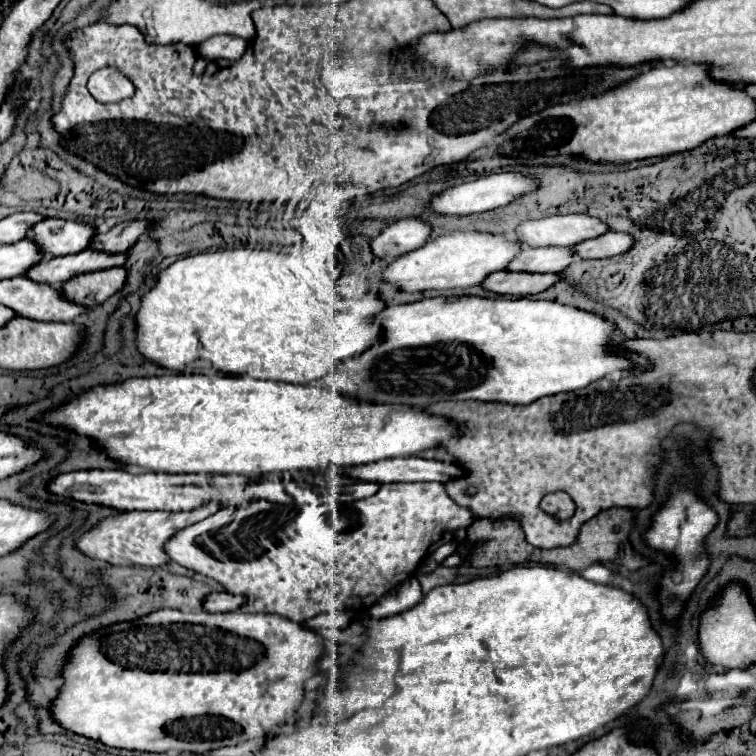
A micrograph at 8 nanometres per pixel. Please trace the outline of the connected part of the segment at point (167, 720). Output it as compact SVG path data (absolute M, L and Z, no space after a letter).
M160 608L150 612L142 618L130 622L116 622L112 626L104 626L96 632L84 634L76 640L74 648L68 652L66 664L60 668L62 684L58 688L56 698L50 704L52 718L66 730L102 742L110 748L124 748L124 750L138 750L138 752L166 752L166 750L180 750L180 752L208 752L222 746L234 746L244 740L262 740L268 736L268 730L278 726L280 722L294 722L294 712L302 704L304 698L304 680L316 674L316 660L322 656L324 646L320 636L314 630L308 630L300 624L294 624L288 618L280 618L276 614L248 614L248 612L180 612L170 608Z

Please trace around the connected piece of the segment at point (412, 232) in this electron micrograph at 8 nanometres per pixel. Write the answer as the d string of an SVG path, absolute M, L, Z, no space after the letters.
M416 218L398 220L384 228L372 242L372 254L380 260L394 260L406 252L420 248L432 234L432 228Z

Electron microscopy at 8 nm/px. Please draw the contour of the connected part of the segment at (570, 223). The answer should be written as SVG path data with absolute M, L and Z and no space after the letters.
M568 214L548 216L540 220L526 220L516 228L516 240L522 246L562 246L572 248L582 240L596 238L608 232L606 224L596 218Z

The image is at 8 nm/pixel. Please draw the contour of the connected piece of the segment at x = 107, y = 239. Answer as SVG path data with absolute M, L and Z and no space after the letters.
M144 220L122 222L122 224L116 224L106 234L94 236L88 248L98 250L98 252L106 252L106 254L122 254L136 242L136 238L140 234L148 232L148 228L150 228L150 224Z

